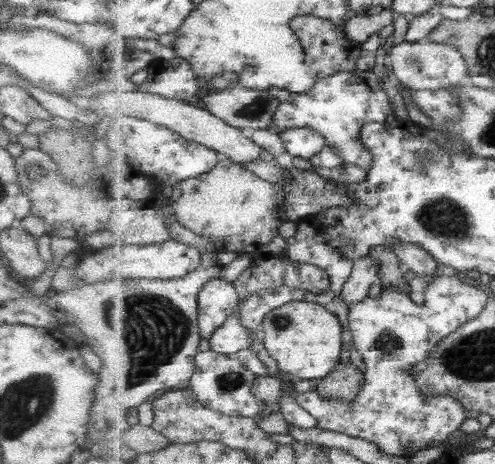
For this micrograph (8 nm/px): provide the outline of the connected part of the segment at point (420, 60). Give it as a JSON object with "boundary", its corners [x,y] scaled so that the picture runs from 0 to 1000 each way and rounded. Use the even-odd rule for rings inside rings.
{"boundary":[[[859,80],[846,91],[818,88],[792,99],[784,123],[802,172],[832,194],[903,194],[921,190],[935,168],[949,164],[945,134],[935,114],[915,97],[871,88]]]}

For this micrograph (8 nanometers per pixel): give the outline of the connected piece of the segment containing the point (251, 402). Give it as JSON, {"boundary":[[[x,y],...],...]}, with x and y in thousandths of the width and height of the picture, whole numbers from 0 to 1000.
{"boundary":[[[426,754],[402,756],[394,776],[394,802],[384,815],[380,836],[394,845],[394,860],[416,879],[455,892],[457,897],[515,899],[535,892],[537,866],[525,862],[509,843],[509,832],[523,810],[499,795],[491,778],[477,767],[438,761]]]}

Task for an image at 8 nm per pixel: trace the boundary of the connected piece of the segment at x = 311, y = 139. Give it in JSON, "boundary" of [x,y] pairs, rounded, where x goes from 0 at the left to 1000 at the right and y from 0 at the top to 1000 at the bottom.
{"boundary":[[[632,276],[580,278],[564,287],[580,330],[620,347],[663,313],[657,293]]]}

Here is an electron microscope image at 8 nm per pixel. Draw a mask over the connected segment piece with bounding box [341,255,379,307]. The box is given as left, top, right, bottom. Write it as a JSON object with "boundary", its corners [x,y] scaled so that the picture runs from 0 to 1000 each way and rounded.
{"boundary":[[[741,550],[717,563],[717,582],[693,619],[689,642],[701,659],[745,640],[745,621],[766,603],[766,565]]]}

